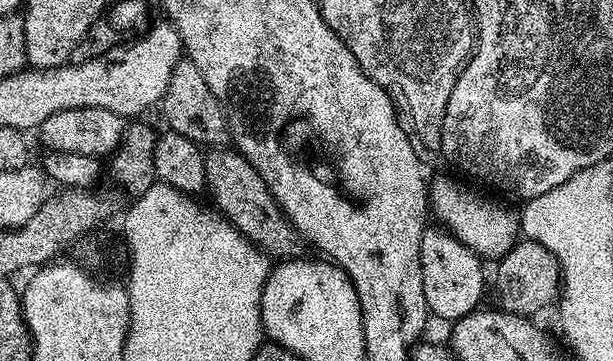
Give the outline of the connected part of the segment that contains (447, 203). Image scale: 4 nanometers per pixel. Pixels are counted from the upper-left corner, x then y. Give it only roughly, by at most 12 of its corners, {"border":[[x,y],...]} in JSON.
{"border":[[452,177],[430,185],[430,213],[481,258],[506,256],[520,213]]}

